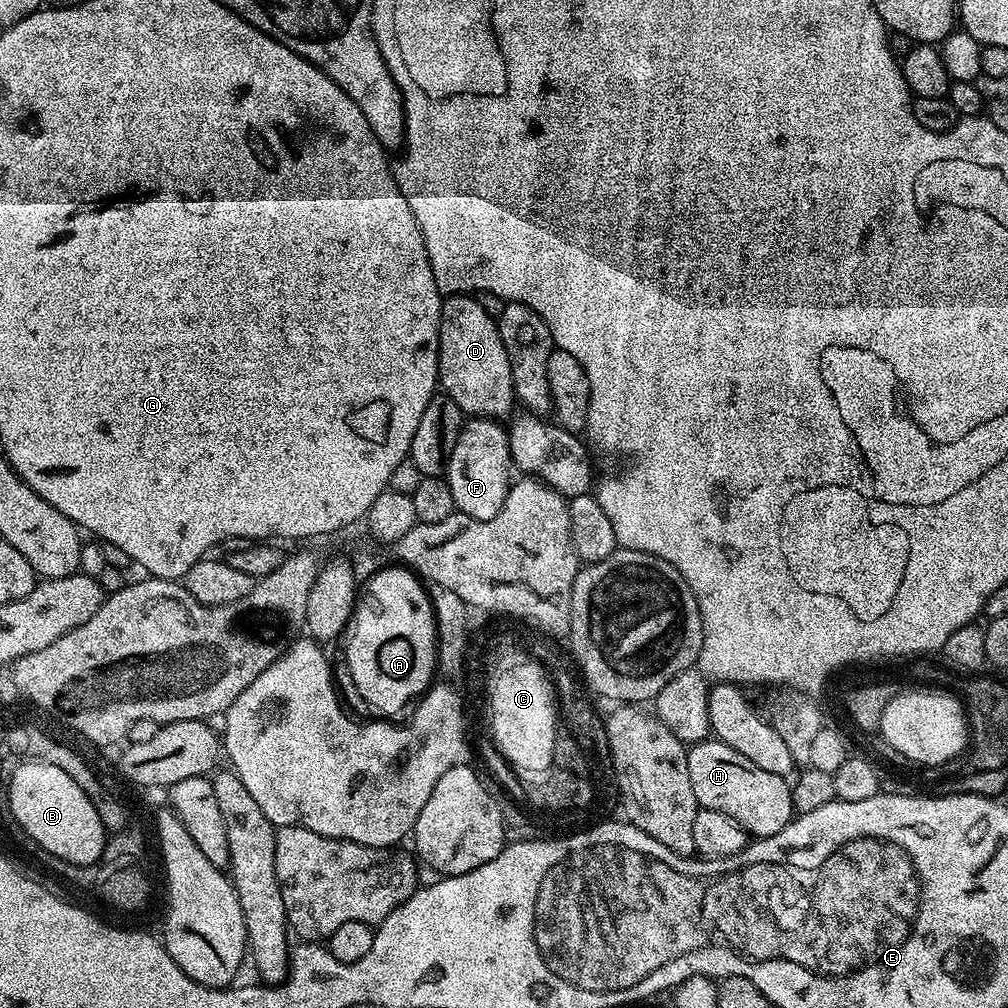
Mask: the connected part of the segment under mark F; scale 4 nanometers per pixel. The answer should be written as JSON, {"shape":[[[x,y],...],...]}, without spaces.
{"shape":[[[472,420],[465,423],[454,454],[450,454],[446,479],[450,494],[454,494],[456,511],[475,520],[489,520],[502,510],[508,492],[514,483],[512,451],[508,441],[508,428],[496,420]]]}

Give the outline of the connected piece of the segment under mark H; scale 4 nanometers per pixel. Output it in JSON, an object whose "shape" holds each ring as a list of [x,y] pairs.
{"shape":[[[715,738],[701,740],[699,744],[688,748],[688,769],[690,786],[694,786],[694,798],[701,808],[718,810],[726,814],[752,838],[763,838],[778,834],[794,819],[792,807],[792,785],[770,770],[761,770],[754,766],[750,758],[730,750],[723,742]]]}

